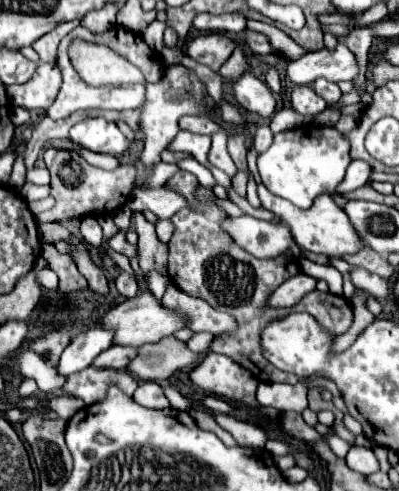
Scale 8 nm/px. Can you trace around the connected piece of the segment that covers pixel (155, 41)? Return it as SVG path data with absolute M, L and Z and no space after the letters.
M154 20L146 30L144 30L144 40L148 42L148 46L152 46L154 50L162 50L164 48L164 40L162 40L162 34L164 34L164 28L166 28L166 24L164 22L158 22L158 20Z

